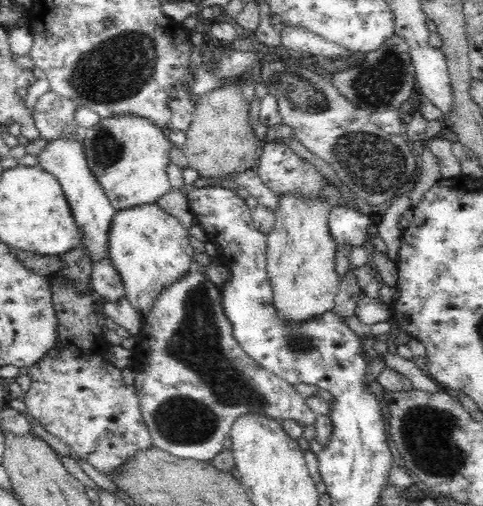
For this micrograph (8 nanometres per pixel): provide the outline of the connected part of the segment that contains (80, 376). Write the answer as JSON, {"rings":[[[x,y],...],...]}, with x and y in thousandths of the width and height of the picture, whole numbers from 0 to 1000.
{"rings":[[[120,540],[106,543],[101,555],[120,636],[116,678],[91,698],[83,713],[50,729],[50,735],[64,745],[64,763],[48,781],[48,792],[58,814],[99,856],[139,875],[153,891],[153,899],[182,913],[182,921],[226,943],[228,937],[242,933],[248,921],[257,923],[286,889],[300,889],[315,881],[315,862],[294,826],[280,763],[263,761],[253,751],[251,729],[232,721],[226,709],[228,700],[222,692],[230,680],[211,664],[211,658],[224,652],[211,646],[211,632],[222,626],[211,611],[217,595],[190,567],[182,579],[166,583],[153,557],[128,553]]]}

